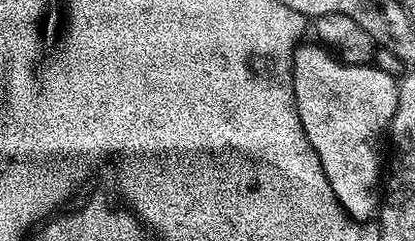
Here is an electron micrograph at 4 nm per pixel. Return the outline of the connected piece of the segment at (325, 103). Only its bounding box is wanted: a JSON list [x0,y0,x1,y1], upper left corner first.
[293,46,398,222]

